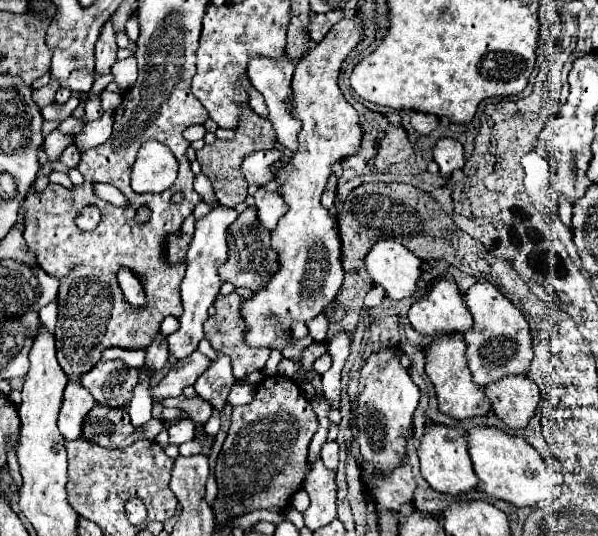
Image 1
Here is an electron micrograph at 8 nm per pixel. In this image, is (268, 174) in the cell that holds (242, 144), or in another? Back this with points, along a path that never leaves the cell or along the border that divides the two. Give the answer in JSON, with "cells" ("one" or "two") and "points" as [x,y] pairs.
{"cells":"two","points":[[249,184],[239,170],[244,157],[256,151],[272,150],[273,148]]}

